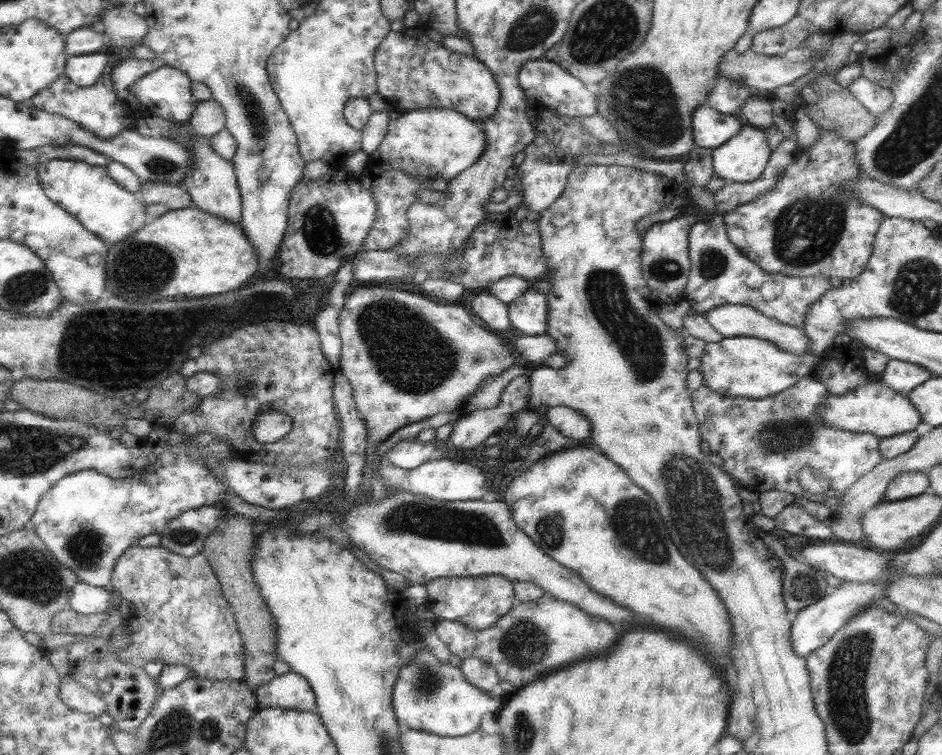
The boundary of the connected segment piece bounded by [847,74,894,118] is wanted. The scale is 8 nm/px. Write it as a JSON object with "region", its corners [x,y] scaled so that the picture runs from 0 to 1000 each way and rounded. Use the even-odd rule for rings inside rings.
{"region":[[[913,98],[913,102],[909,102],[899,118],[930,156],[934,156],[949,132],[945,117],[935,115],[919,105],[915,98]]]}

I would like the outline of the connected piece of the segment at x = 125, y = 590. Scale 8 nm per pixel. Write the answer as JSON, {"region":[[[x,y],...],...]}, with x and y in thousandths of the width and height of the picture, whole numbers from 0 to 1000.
{"region":[[[172,723],[136,725],[127,736],[115,776],[125,793],[138,796],[138,817],[134,820],[138,845],[132,861],[119,861],[132,878],[153,885],[160,874],[176,881],[195,881],[206,897],[224,902],[256,901],[259,895],[259,849],[251,829],[246,804],[238,792],[221,742],[212,731],[206,736],[191,736]]]}

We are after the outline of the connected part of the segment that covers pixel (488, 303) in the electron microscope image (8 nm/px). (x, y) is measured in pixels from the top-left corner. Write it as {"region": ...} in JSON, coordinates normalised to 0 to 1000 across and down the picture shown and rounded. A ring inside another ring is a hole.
{"region":[[[518,385],[507,389],[499,400],[499,415],[520,440],[536,441],[542,433],[539,404],[528,397]]]}

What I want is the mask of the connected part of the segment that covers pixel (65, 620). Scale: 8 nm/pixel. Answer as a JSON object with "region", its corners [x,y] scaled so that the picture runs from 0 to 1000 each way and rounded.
{"region":[[[74,805],[64,808],[55,819],[53,838],[93,842],[100,840],[114,819],[115,811],[88,815]]]}

